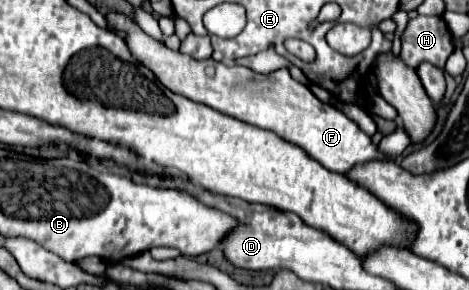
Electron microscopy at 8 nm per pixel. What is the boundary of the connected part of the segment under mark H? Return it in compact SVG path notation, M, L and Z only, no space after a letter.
M417 16L401 34L401 58L409 68L417 70L421 62L443 68L451 52L453 34L441 16Z

